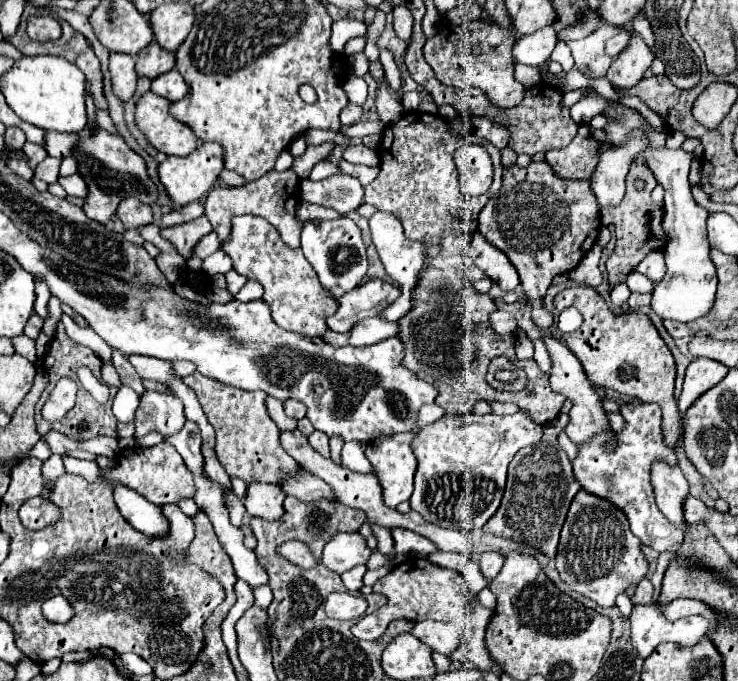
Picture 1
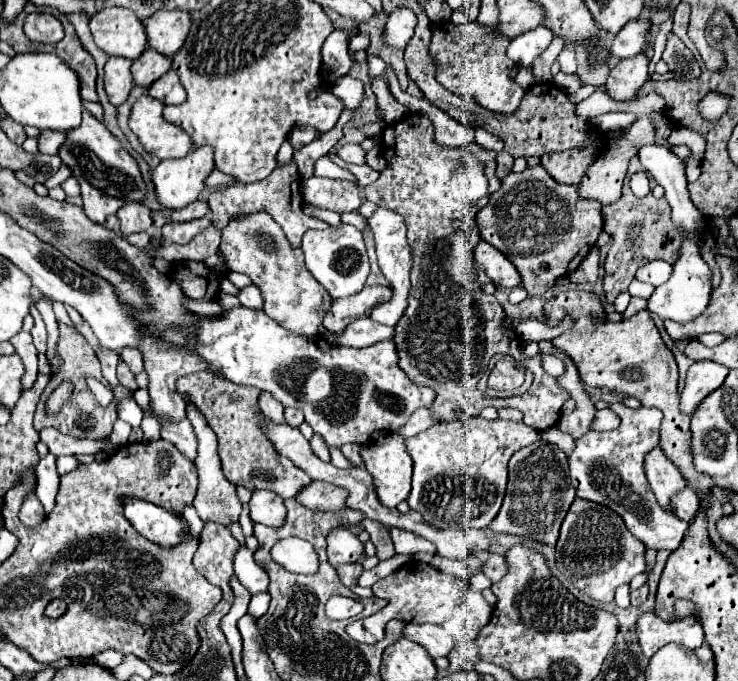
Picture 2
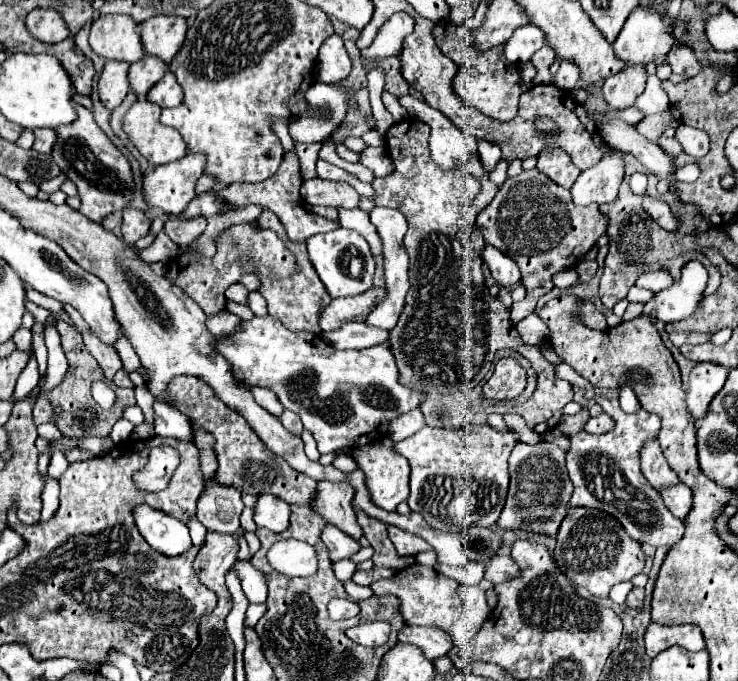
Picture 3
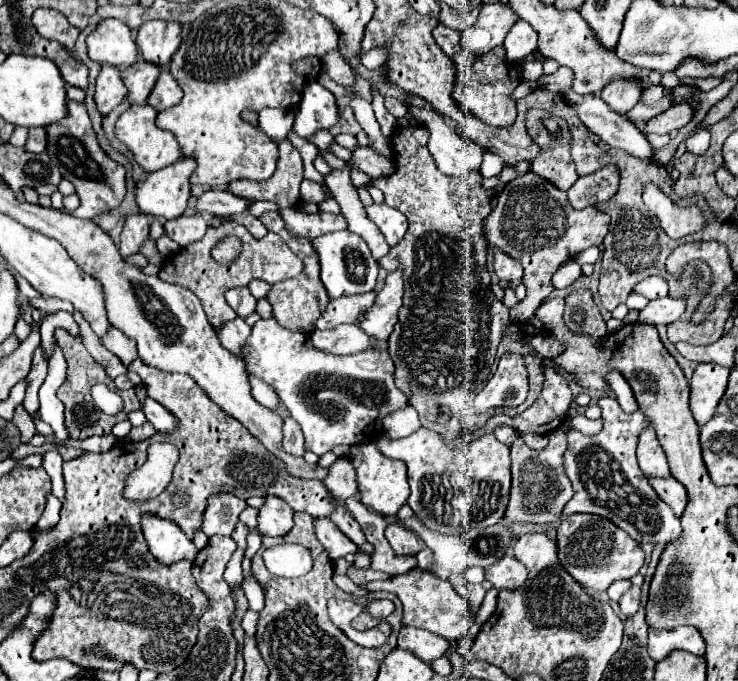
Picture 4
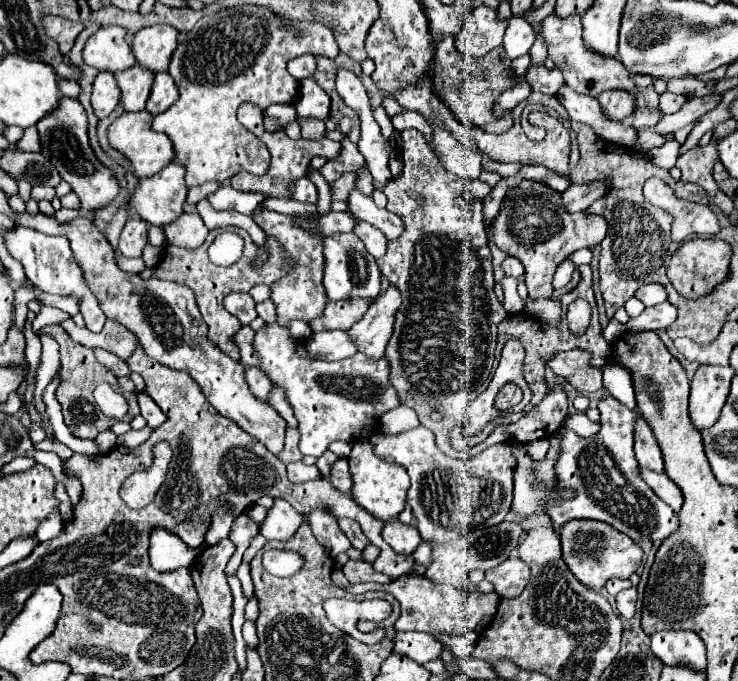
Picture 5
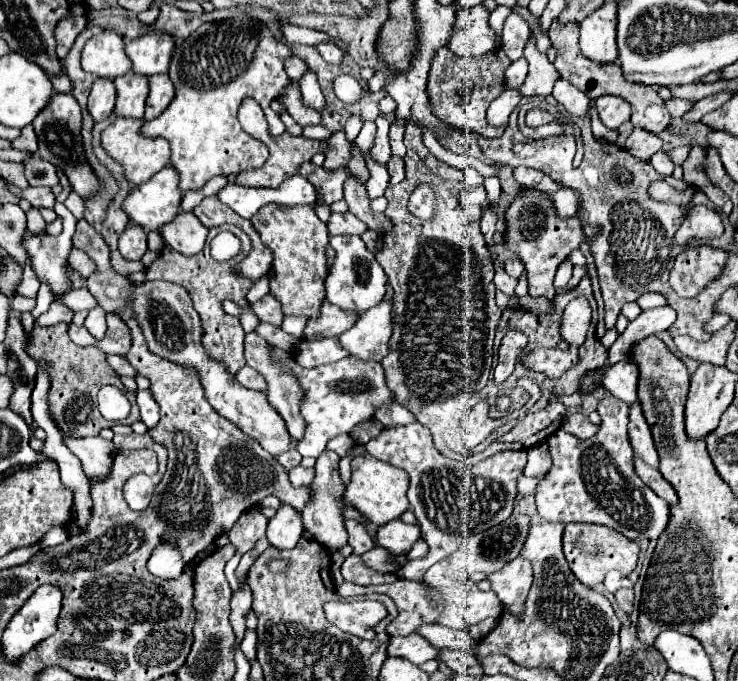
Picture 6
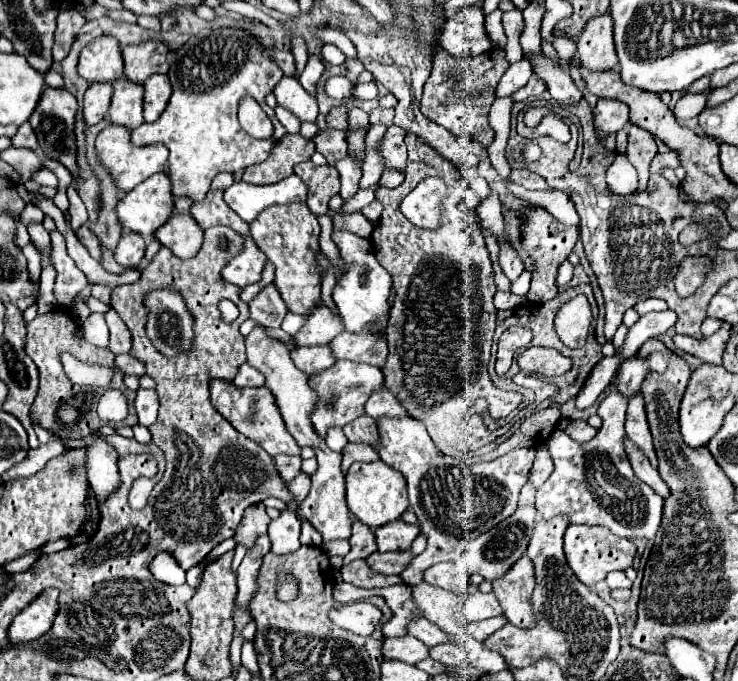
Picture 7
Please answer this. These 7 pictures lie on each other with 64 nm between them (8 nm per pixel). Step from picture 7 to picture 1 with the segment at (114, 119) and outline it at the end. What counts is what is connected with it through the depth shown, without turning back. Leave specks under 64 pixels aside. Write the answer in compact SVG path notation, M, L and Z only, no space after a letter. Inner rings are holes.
M148 44L138 56L136 56L136 72L138 76L144 76L144 78L150 78L154 80L156 76L172 70L176 64L174 60L174 54L160 48L158 44Z

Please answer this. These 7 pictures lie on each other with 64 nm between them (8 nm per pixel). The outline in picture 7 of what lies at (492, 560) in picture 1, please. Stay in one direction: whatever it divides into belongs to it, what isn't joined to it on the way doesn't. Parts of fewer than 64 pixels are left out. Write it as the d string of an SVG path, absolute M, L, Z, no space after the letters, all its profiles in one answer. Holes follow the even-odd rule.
M522 556L506 576L492 582L494 594L502 604L508 620L520 628L534 628L536 618L532 614L534 592L534 566L528 556Z

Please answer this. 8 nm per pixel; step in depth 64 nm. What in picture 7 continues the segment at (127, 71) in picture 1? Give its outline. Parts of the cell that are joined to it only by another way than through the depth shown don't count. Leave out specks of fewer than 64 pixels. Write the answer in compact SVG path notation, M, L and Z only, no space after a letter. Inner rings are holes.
M92 84L86 90L84 104L82 104L82 114L84 114L86 126L98 124L106 116L110 100L112 100L112 86L110 84Z

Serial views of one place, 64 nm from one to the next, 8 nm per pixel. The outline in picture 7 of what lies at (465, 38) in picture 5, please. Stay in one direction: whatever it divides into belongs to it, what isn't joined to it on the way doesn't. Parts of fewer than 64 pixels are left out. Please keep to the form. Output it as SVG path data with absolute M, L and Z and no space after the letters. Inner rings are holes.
M480 6L460 8L450 16L440 32L438 44L450 56L478 56L492 48L492 42L484 28L484 12Z

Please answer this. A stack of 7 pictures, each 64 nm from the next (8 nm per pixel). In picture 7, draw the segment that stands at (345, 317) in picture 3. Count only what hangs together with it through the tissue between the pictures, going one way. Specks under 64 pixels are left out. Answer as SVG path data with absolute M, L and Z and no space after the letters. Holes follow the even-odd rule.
M320 304L306 316L306 324L300 328L300 332L296 332L296 336L292 336L292 342L298 348L320 346L328 344L328 340L332 340L332 336L338 336L340 332L344 332L344 322L340 320L340 316L334 316L328 306Z

